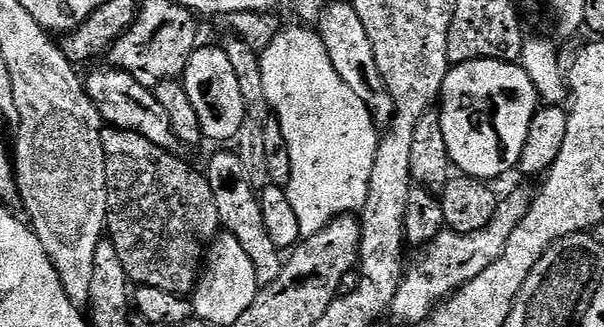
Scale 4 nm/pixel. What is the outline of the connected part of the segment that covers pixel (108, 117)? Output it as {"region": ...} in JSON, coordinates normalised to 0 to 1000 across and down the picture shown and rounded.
{"region":[[[182,208],[175,214],[156,214],[149,229],[141,229],[139,260],[152,318],[164,336],[171,376],[190,398],[217,398],[258,440],[265,453],[288,465],[296,456],[298,437],[286,410],[285,385],[280,379],[278,352],[265,330],[253,272],[232,257],[219,232],[202,226],[189,251],[190,217]]]}

